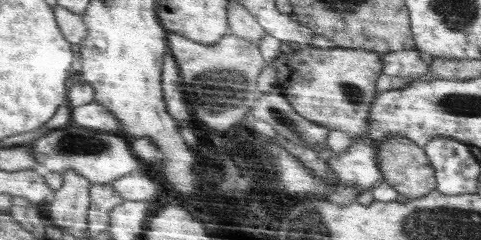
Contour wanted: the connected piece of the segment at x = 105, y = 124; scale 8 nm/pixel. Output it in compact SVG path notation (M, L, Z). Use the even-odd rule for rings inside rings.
M96 101L87 103L80 107L71 108L71 122L76 126L92 127L98 131L118 131L120 129L120 121L100 105Z

